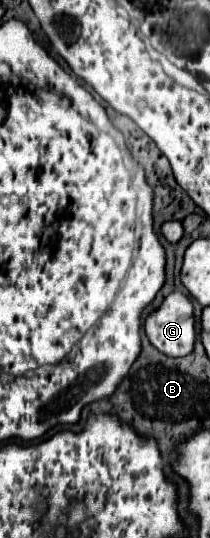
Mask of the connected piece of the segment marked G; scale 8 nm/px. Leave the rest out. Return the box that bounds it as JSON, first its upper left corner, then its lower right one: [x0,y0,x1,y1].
[144,290,194,356]

